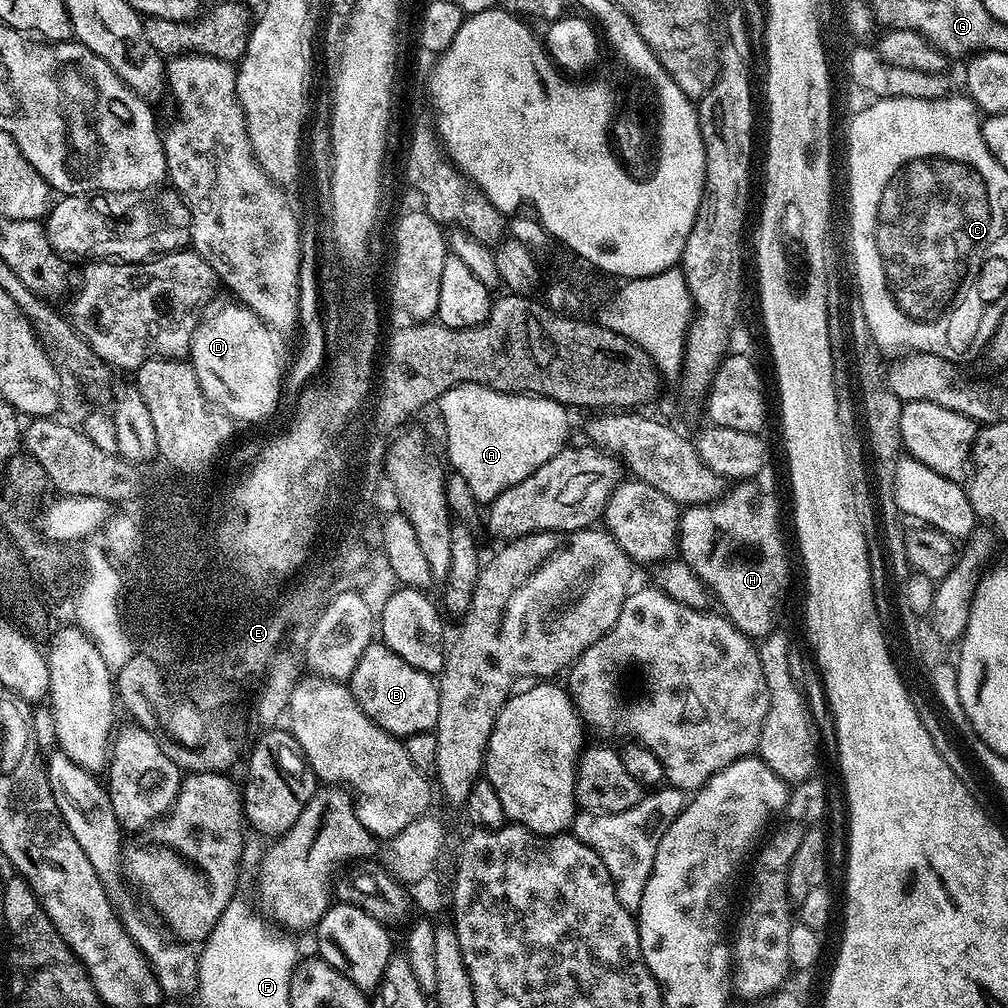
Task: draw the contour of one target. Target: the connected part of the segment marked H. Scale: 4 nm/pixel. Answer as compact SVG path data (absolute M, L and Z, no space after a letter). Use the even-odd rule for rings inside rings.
M740 482L735 485L736 489L725 491L723 495L712 501L711 504L697 504L683 509L680 518L680 534L678 537L678 552L683 560L702 578L702 582L707 588L712 589L713 597L721 604L723 615L731 620L732 625L738 631L744 633L749 638L763 638L769 636L771 632L777 631L776 619L780 616L780 603L784 600L784 587L788 584L788 556L784 553L784 540L780 537L780 508L776 505L776 500L768 492L763 492L756 482Z

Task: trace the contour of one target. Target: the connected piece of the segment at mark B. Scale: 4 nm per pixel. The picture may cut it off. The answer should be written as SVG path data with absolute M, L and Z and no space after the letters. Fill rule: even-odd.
M373 642L358 658L350 681L352 697L356 705L372 721L390 735L403 738L415 732L431 732L438 722L438 698L440 689L429 673L410 666L394 650L382 642Z

